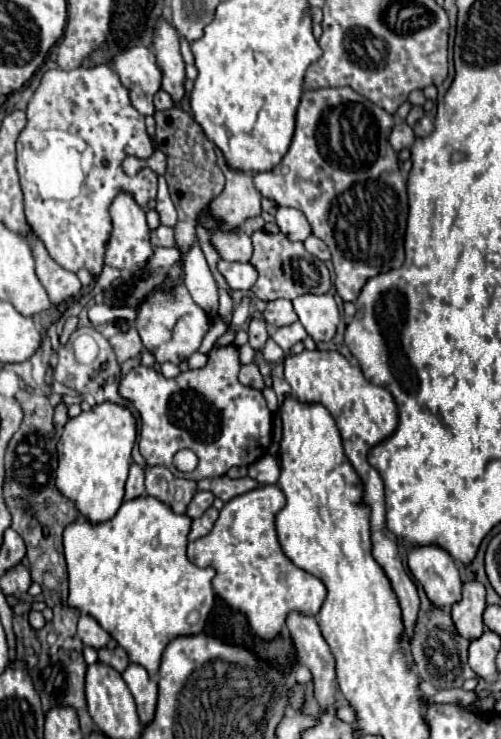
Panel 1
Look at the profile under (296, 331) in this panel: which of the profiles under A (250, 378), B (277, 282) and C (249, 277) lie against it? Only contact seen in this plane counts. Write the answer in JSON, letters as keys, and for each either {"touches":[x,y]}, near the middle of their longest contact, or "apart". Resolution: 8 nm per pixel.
{"A":"apart","B":"apart","C":"apart"}

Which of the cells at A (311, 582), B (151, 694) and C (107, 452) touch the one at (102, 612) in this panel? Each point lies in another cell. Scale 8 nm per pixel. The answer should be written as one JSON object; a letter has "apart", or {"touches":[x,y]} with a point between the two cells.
{"A":{"touches":[202,567]},"B":{"touches":[143,668]},"C":{"touches":[102,522]}}

